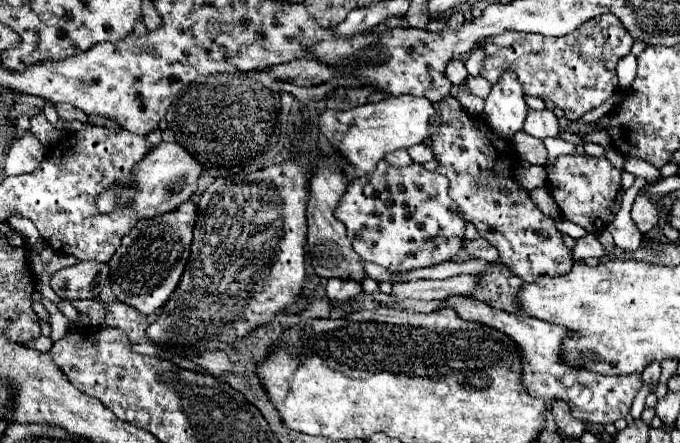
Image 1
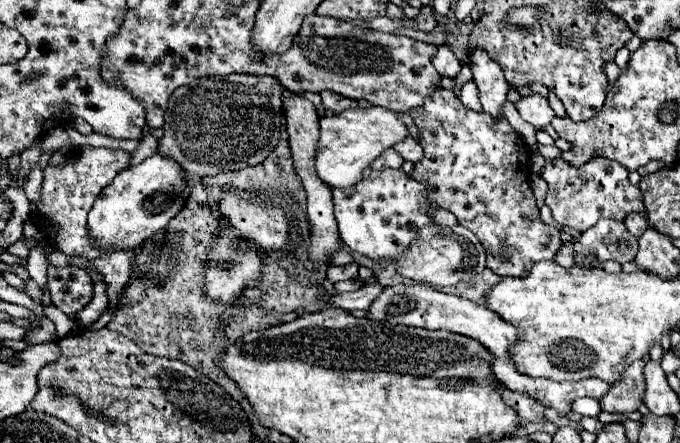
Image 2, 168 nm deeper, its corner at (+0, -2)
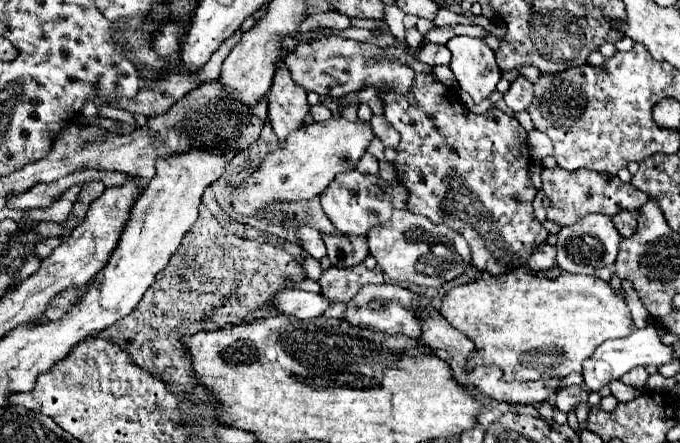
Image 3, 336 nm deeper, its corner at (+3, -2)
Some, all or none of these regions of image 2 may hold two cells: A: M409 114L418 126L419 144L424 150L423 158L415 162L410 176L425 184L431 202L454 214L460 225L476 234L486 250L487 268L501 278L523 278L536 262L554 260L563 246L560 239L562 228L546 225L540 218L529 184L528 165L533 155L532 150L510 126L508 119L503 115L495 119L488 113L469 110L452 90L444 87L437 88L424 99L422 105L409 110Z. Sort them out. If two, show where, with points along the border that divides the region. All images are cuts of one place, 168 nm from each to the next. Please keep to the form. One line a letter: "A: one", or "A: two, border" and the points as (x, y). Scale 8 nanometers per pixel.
A: one

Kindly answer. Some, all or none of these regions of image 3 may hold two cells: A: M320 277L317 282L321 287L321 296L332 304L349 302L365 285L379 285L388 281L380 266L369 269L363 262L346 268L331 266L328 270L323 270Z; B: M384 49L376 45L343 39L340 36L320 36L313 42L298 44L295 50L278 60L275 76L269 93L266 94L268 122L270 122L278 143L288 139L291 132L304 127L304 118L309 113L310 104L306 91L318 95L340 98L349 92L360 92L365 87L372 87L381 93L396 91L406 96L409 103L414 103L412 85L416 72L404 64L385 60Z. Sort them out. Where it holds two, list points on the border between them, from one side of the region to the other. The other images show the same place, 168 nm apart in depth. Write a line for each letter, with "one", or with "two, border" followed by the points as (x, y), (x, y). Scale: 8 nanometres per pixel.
A: one
B: two, border (284, 59), (283, 65), (288, 70), (290, 76), (306, 90)

